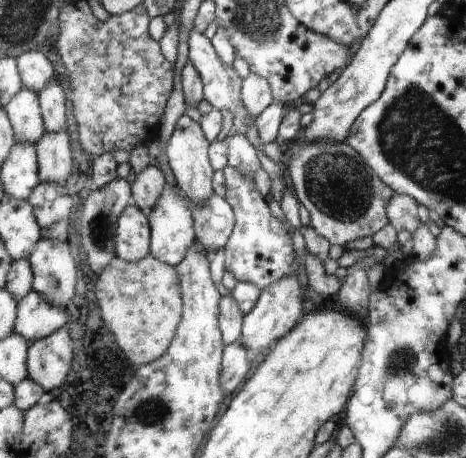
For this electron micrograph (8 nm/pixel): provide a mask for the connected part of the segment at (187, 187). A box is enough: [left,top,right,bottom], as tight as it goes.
[149,115,214,207]

